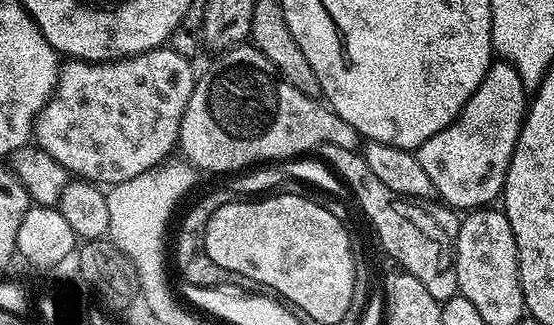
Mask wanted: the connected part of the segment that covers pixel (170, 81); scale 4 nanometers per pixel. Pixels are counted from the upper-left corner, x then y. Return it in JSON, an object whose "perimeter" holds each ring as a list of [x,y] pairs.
{"perimeter":[[[170,48],[147,50],[141,54],[136,54],[132,58],[121,58],[114,62],[65,61],[60,67],[60,79],[56,82],[56,91],[52,93],[51,100],[44,105],[42,112],[36,118],[34,127],[35,145],[40,146],[46,152],[50,152],[50,156],[54,156],[54,160],[58,160],[58,164],[62,164],[62,168],[66,168],[69,175],[93,184],[125,182],[142,172],[154,169],[155,166],[161,165],[171,155],[168,154],[171,150],[175,151],[177,149],[180,141],[182,116],[186,112],[186,104],[190,100],[192,89],[196,86],[197,75],[192,74],[192,65],[193,63],[189,59],[178,56],[178,52],[174,52]]]}

